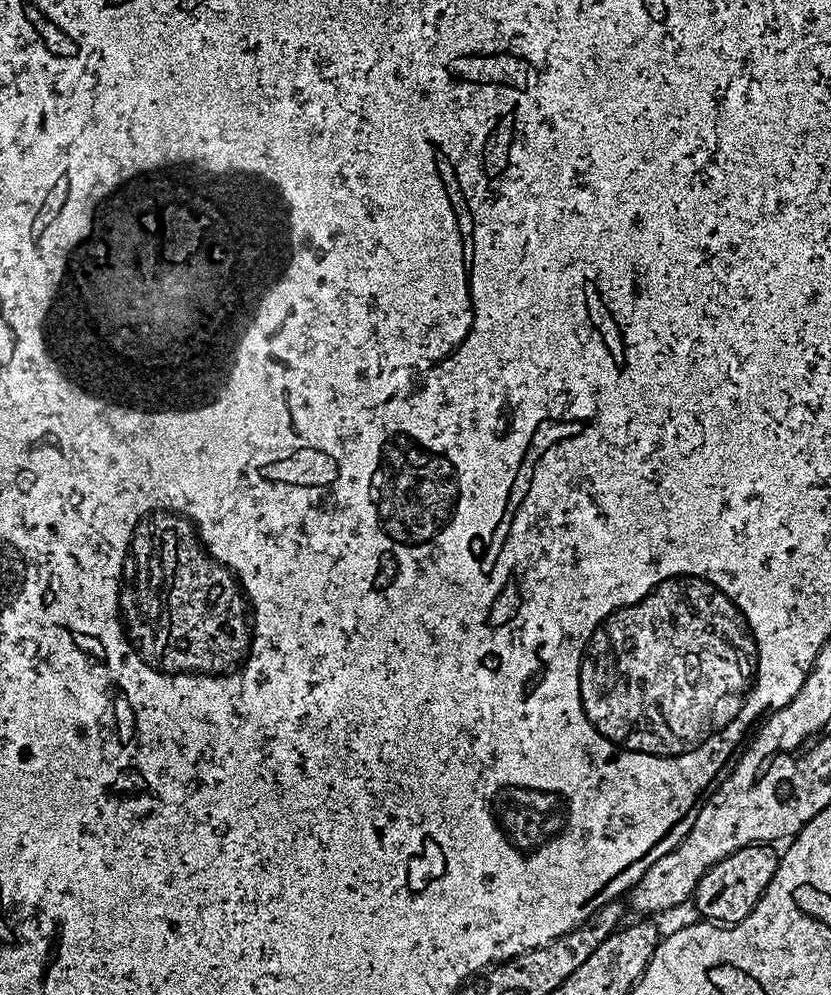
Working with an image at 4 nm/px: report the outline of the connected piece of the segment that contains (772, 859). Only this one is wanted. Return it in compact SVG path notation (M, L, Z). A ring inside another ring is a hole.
M768 842L751 844L739 848L734 854L722 858L722 862L708 868L696 887L694 905L700 915L697 917L721 926L731 926L745 920L754 906L758 906L766 886L770 886L780 865L781 853L772 848L775 847Z

